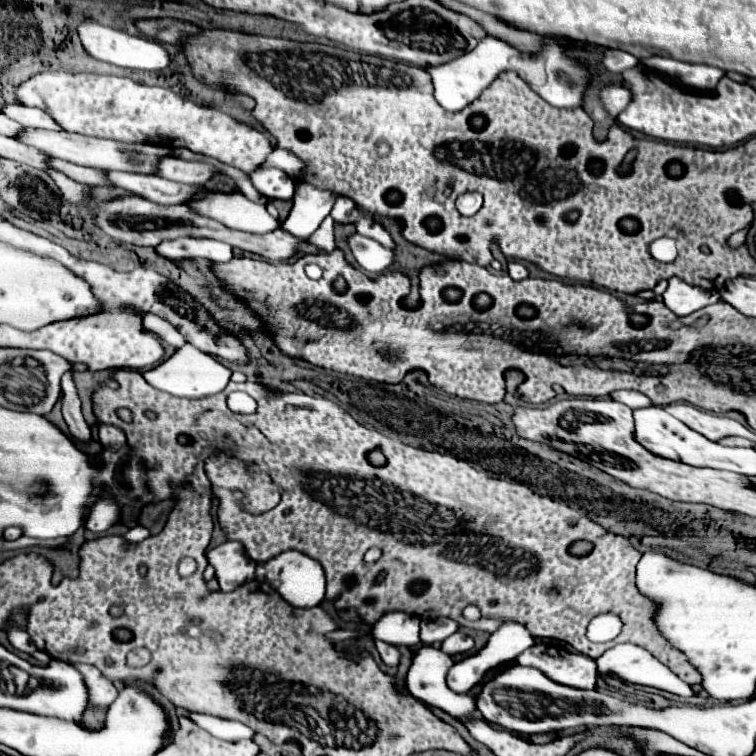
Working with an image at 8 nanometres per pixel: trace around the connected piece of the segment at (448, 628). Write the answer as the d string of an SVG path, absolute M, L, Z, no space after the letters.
M436 618L436 620L422 620L422 630L420 630L420 638L424 644L432 646L432 644L440 644L444 642L450 634L454 634L458 630L458 622L450 620L450 618Z

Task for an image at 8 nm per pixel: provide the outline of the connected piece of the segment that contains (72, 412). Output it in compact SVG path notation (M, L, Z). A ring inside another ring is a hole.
M72 370L62 376L62 416L70 428L70 434L80 440L90 440L90 428L82 416L78 390L72 378Z

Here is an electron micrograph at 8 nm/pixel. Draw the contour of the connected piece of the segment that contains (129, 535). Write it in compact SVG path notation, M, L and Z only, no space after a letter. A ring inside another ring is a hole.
M136 526L136 528L130 528L126 534L124 534L124 540L134 544L134 542L142 542L148 538L148 530L144 526Z

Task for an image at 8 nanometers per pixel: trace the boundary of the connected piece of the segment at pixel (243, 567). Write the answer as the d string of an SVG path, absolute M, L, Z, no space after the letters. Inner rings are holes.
M224 542L210 550L210 564L216 570L220 590L230 592L240 584L250 582L256 572L256 562L248 558L240 542Z

